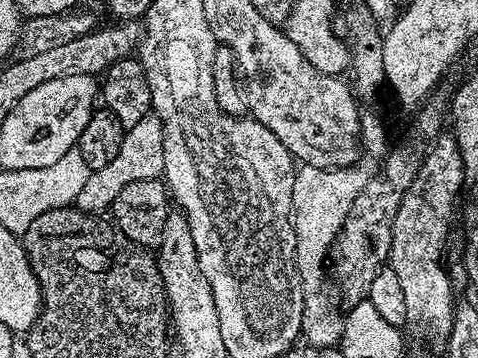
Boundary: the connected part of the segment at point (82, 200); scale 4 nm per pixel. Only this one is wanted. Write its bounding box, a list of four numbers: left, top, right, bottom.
[75,115,164,214]

